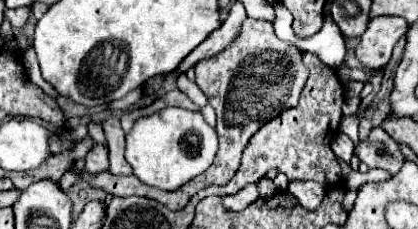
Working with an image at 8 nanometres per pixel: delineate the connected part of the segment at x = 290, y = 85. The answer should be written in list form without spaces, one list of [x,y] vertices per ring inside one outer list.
[[[247,19],[239,39],[233,45],[229,45],[225,51],[199,61],[195,65],[195,75],[197,75],[195,83],[207,95],[209,105],[217,113],[215,129],[219,137],[219,151],[217,151],[215,163],[203,175],[197,175],[179,191],[171,191],[171,193],[139,183],[135,175],[115,177],[109,171],[97,173],[97,175],[85,175],[83,171],[79,171],[79,175],[93,187],[101,187],[107,193],[113,193],[119,197],[129,197],[129,195],[151,197],[163,203],[165,207],[177,211],[185,207],[189,197],[193,197],[205,185],[225,185],[237,173],[239,163],[241,163],[241,153],[245,145],[249,143],[249,139],[275,115],[279,115],[287,107],[295,107],[307,79],[307,69],[301,63],[301,51],[295,45],[277,39],[273,31],[273,23]]]

